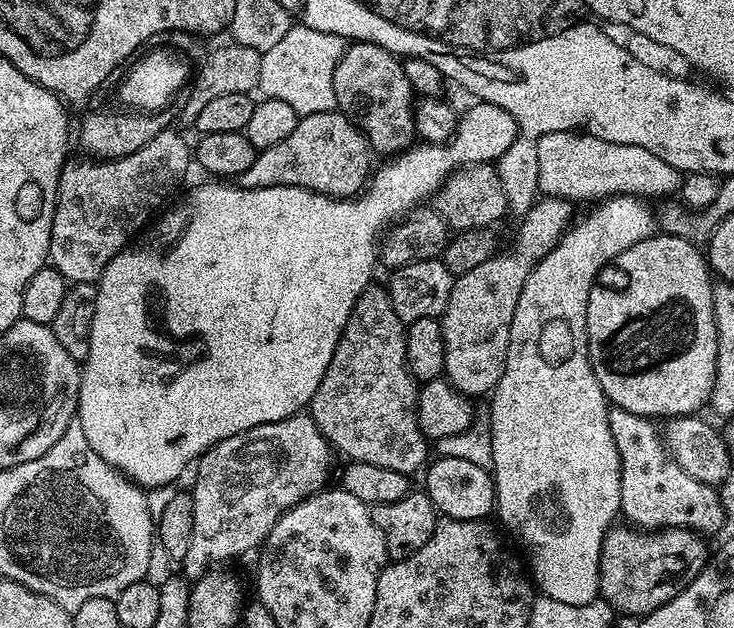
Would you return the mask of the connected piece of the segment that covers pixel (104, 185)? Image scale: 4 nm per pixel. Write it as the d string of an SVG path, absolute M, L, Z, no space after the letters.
M161 130L154 138L150 138L150 142L146 142L146 146L142 146L142 150L129 156L117 160L83 159L69 159L60 171L60 188L56 192L56 209L48 251L51 267L59 270L69 285L96 284L109 262L127 248L133 237L153 219L152 211L179 186L180 179L188 172L190 144L176 132Z

